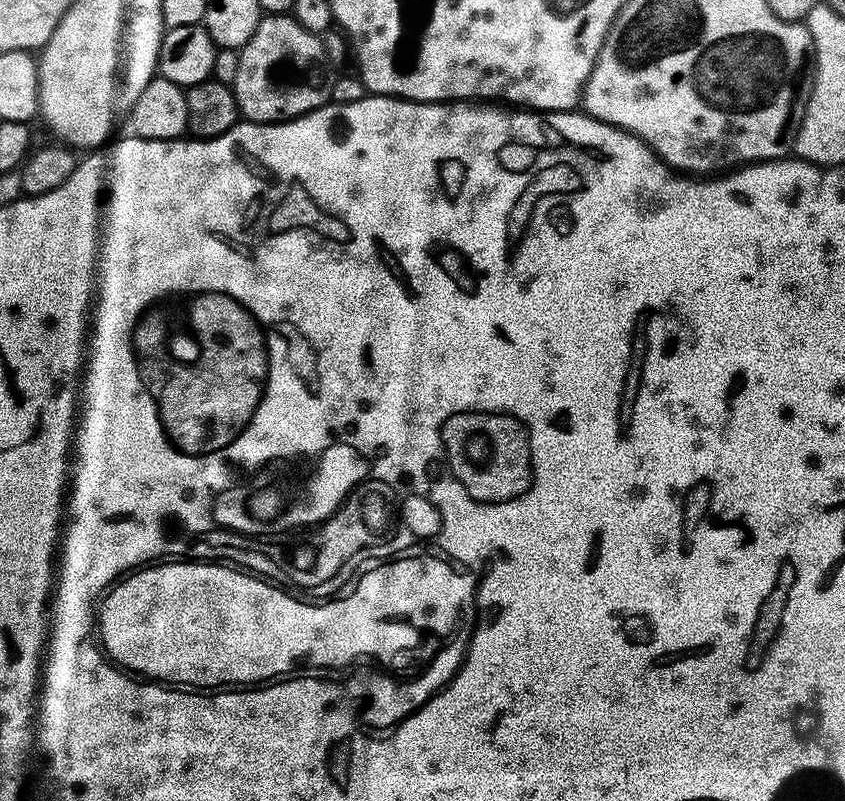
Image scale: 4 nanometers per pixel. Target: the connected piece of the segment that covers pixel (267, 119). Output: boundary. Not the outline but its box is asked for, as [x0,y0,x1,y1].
[230,14,334,124]

